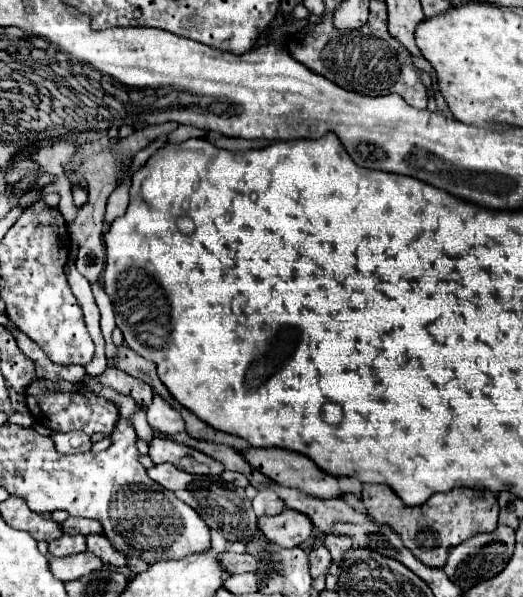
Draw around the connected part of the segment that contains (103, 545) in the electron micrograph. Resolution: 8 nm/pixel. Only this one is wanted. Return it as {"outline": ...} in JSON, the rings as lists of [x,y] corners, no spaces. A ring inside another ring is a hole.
{"outline":[[[88,535],[86,537],[88,541],[88,551],[94,553],[96,557],[100,557],[106,565],[114,565],[114,567],[128,567],[128,561],[126,561],[126,555],[116,551],[110,541],[104,537],[104,535]]]}

